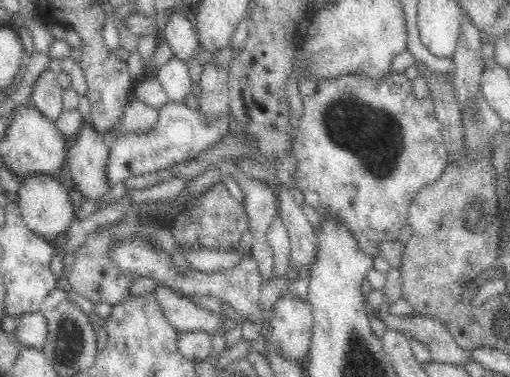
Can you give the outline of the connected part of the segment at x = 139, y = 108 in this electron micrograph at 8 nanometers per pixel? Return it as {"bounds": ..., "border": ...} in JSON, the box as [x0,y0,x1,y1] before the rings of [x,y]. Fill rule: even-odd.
{"bounds":[104,100,159,148],"border":[[[133,100],[127,105],[122,117],[122,126],[118,134],[105,134],[104,141],[110,148],[114,142],[122,135],[128,132],[150,131],[159,122],[159,109],[152,108],[143,102]]]}

